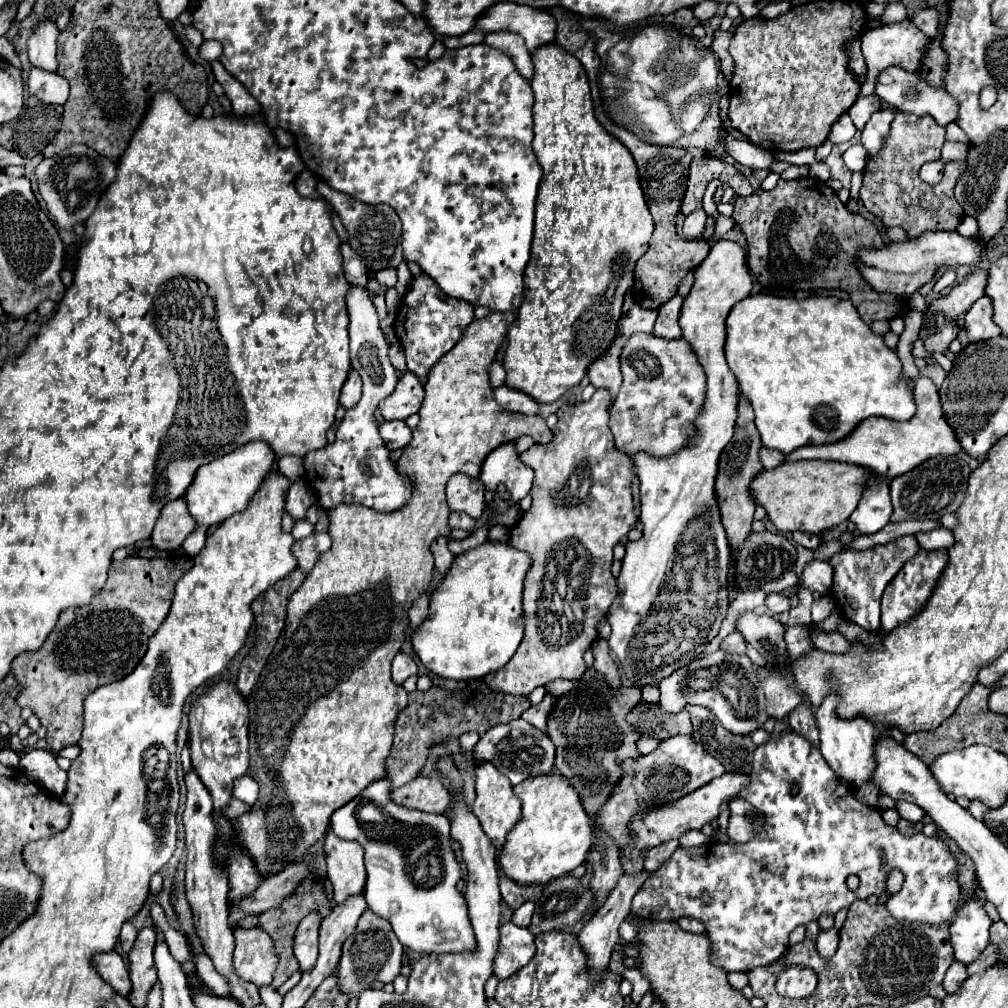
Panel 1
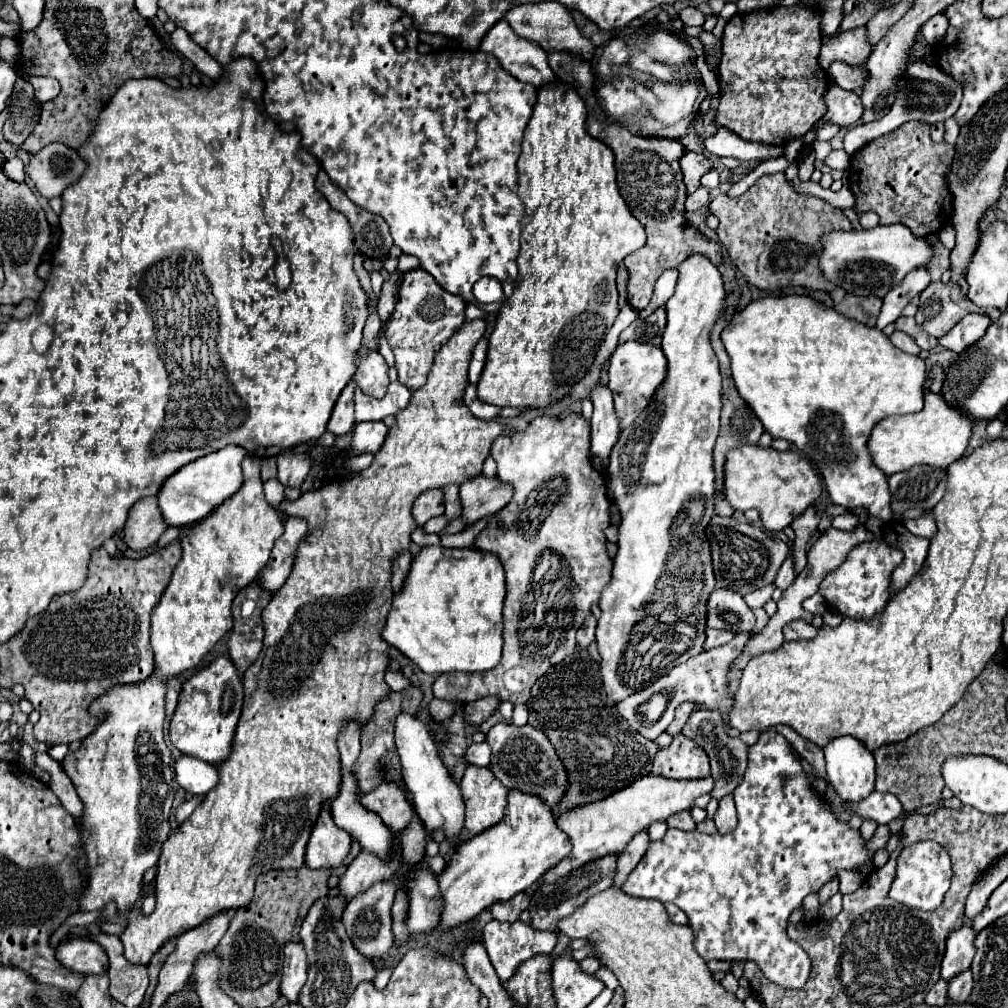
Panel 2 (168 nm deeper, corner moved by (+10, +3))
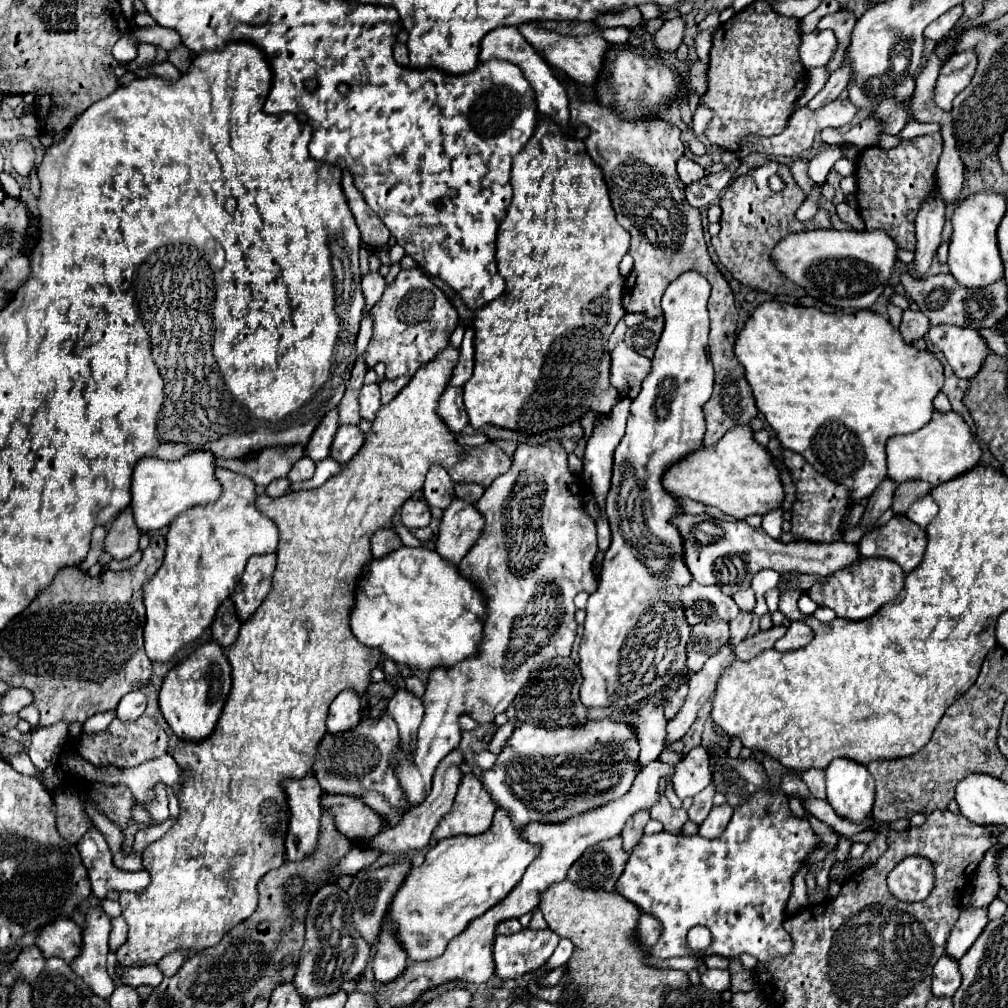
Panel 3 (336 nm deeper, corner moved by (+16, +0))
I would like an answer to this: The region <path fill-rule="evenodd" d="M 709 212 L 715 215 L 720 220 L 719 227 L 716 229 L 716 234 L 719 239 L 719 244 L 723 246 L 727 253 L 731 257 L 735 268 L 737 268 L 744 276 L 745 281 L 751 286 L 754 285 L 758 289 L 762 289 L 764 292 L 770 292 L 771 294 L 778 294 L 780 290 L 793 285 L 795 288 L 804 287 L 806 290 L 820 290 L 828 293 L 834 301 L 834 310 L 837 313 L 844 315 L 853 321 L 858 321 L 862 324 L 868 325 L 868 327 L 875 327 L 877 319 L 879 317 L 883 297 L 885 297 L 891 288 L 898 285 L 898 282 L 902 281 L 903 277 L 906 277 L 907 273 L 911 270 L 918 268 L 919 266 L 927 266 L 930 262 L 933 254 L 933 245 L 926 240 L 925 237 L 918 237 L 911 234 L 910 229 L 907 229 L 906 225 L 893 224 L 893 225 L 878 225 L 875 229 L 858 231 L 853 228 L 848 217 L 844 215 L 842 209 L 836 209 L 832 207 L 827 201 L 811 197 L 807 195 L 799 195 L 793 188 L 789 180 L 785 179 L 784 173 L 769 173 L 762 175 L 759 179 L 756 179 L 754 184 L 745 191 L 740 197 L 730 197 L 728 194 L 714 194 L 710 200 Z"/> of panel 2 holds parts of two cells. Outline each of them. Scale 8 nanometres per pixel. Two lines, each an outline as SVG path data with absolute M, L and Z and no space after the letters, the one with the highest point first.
M779 172L762 175L740 197L719 193L712 195L709 212L720 220L716 229L719 244L727 250L735 268L750 286L754 285L771 294L778 294L791 285L797 289L804 287L806 290L820 290L832 297L837 313L868 327L876 326L883 298L858 297L846 293L830 284L819 268L821 235L832 231L853 230L842 209L832 207L823 199L799 195L789 180L785 179L784 173Z
M878 225L875 229L832 231L820 237L822 252L819 268L822 276L846 293L855 296L885 297L903 277L919 266L927 266L933 245L925 237L911 234L906 225Z

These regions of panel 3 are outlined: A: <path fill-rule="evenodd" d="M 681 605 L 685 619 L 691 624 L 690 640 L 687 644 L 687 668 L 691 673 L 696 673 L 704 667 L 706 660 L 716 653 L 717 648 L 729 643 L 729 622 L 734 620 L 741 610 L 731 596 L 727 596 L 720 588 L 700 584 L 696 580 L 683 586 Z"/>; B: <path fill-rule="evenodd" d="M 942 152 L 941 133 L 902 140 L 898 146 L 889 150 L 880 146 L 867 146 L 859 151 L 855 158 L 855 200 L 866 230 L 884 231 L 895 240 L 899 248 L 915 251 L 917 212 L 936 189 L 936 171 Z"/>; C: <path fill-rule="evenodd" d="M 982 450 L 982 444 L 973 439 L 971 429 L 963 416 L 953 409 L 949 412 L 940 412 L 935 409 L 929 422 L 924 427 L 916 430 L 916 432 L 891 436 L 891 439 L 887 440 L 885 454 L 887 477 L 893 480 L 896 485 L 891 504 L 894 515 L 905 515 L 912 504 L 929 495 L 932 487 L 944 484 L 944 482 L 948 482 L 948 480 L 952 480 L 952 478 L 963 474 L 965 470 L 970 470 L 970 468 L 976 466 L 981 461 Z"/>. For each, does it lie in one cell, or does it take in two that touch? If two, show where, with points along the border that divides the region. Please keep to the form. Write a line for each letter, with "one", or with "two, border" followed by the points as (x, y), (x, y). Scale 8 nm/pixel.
A: two, border (728, 623), (723, 620), (705, 619), (691, 627)
B: one
C: two, border (896, 485), (901, 480), (919, 478), (927, 481), (932, 486)

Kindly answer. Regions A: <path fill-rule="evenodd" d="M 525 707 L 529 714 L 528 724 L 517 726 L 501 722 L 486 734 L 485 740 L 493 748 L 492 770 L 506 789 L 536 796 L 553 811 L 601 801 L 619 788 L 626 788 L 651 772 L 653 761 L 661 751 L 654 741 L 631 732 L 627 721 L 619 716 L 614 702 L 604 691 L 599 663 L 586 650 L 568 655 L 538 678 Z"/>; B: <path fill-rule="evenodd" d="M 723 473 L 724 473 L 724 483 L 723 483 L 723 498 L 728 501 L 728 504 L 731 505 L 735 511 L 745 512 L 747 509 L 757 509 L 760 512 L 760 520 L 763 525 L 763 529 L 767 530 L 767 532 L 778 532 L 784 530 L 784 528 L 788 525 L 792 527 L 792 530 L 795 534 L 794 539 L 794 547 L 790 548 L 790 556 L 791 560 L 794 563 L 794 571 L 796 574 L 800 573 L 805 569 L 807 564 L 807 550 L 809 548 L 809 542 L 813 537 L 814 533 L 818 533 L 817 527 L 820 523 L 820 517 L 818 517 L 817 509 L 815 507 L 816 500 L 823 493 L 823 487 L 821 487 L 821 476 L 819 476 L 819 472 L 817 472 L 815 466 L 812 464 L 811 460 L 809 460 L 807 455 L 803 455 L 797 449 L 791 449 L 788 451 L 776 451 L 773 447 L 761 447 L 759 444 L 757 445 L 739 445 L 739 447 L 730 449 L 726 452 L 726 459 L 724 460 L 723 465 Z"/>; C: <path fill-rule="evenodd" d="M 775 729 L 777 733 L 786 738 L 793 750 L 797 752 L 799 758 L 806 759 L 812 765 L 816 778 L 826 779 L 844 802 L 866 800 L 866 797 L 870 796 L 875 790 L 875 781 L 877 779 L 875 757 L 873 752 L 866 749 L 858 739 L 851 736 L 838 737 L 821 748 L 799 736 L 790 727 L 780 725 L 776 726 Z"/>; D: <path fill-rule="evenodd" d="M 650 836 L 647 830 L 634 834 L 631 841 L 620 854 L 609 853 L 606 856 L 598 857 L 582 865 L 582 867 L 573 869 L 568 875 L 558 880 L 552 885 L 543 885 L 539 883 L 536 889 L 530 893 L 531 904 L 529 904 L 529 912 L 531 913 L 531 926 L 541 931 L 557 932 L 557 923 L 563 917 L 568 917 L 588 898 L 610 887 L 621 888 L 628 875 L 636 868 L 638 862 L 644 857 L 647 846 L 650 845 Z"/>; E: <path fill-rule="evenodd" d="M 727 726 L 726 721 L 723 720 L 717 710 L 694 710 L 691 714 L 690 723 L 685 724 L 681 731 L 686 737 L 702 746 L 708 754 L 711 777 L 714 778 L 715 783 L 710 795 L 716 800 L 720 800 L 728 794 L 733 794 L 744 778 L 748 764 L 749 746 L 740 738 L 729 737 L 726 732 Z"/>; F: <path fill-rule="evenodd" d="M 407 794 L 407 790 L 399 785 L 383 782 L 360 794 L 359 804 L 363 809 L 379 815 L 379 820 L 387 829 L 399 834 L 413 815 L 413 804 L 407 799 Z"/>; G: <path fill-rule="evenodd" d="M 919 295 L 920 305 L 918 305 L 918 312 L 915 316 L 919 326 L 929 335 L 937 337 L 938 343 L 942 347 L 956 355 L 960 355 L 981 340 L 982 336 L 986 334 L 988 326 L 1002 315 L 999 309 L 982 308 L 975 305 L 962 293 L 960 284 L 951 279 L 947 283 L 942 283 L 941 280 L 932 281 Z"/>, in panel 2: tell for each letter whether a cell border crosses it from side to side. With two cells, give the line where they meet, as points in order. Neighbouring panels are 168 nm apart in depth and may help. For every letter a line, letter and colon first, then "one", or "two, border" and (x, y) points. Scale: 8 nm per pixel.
A: two, border (528, 724), (538, 727), (547, 736), (568, 774), (569, 786), (559, 803), (559, 807)
B: two, border (813, 504), (810, 504), (799, 513), (790, 525)
C: two, border (823, 748), (825, 764), (827, 779)
D: two, border (618, 854), (615, 870), (613, 885)
E: one
F: one
G: two, border (992, 321), (985, 314), (969, 312), (937, 338)

